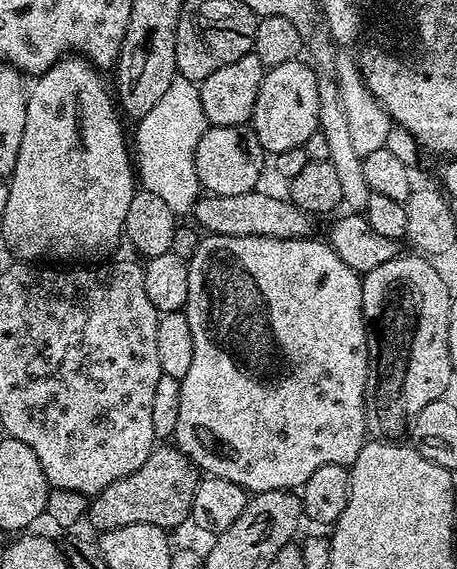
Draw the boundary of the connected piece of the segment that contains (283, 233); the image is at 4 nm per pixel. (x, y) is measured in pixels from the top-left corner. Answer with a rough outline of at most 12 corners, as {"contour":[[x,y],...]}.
{"contour":[[200,196],[208,234],[297,239],[316,218],[290,200]]}

